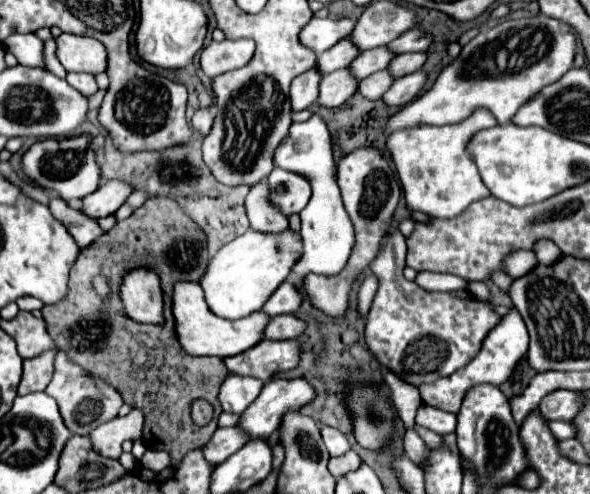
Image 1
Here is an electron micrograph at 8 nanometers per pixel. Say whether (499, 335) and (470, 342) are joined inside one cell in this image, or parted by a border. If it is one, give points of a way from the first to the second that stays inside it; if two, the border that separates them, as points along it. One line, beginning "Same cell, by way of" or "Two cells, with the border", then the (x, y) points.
Two cells, with the border (419, 387), (422, 384), (433, 384), (436, 380), (451, 376), (454, 372), (465, 368), (480, 353), (488, 332), (498, 325), (501, 317)

